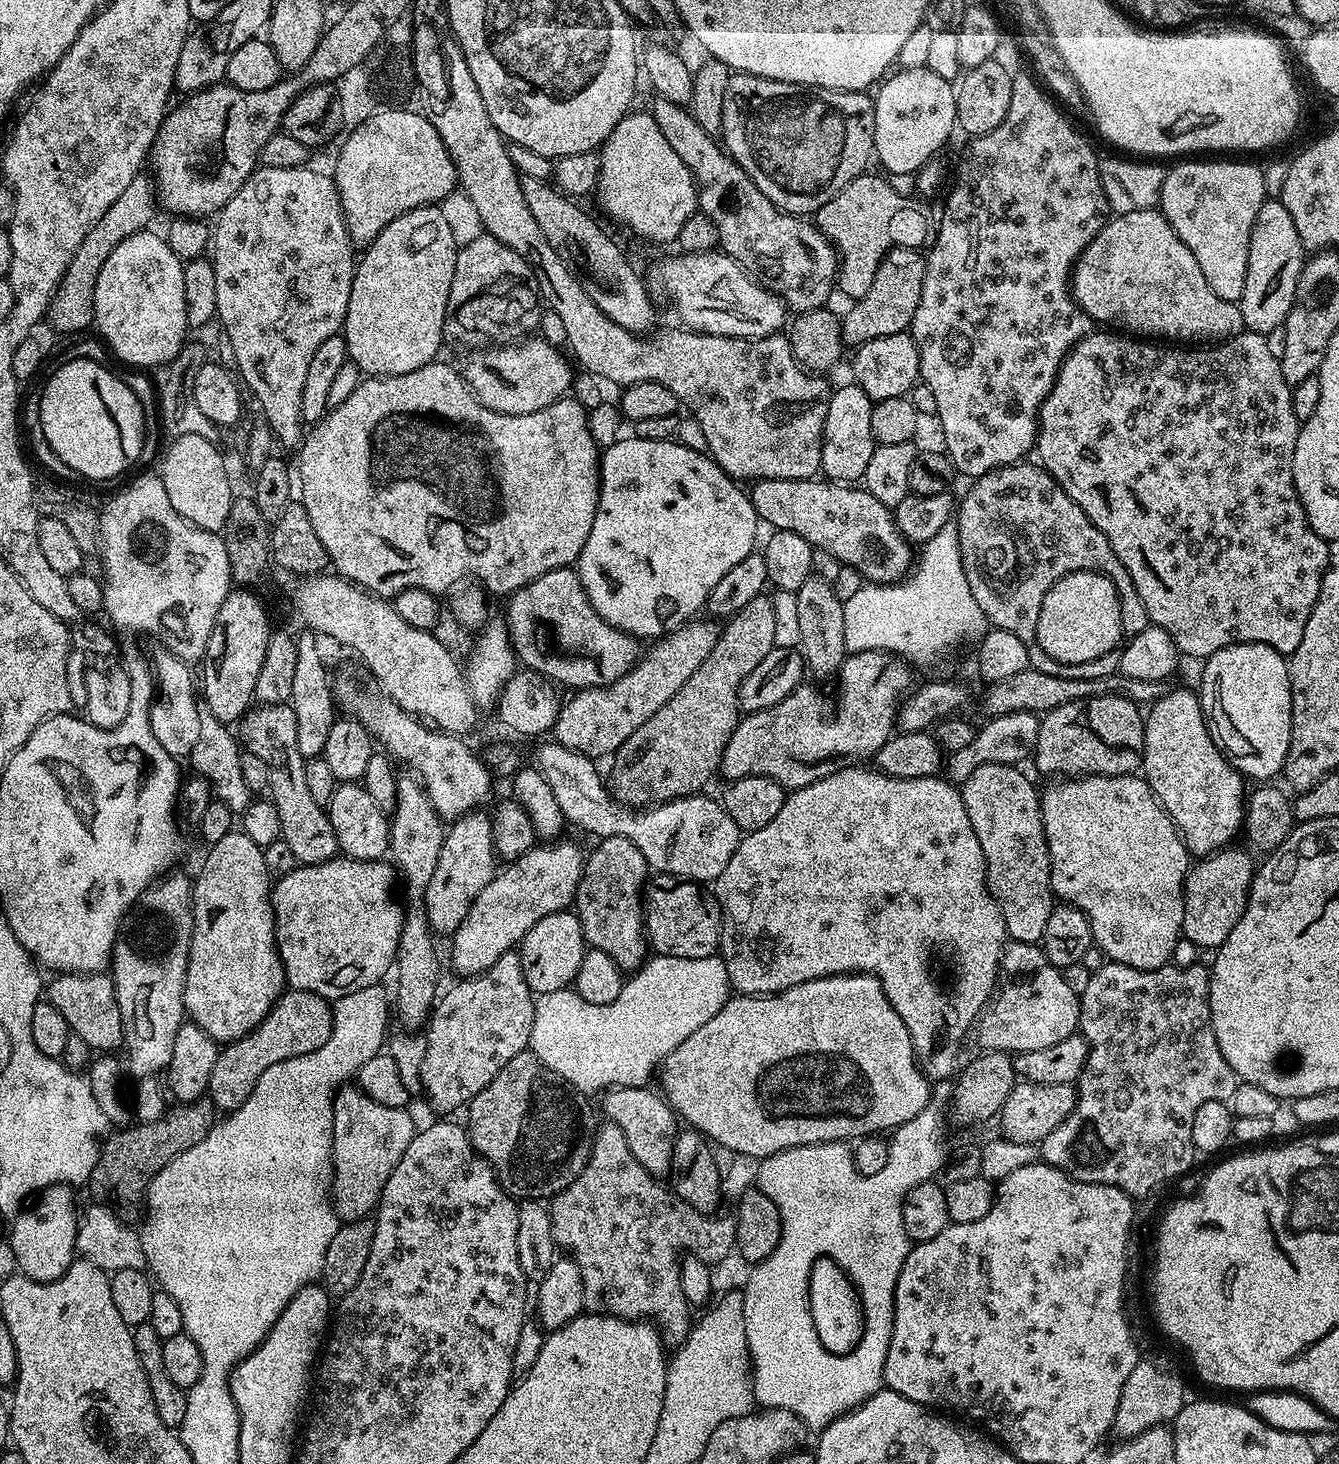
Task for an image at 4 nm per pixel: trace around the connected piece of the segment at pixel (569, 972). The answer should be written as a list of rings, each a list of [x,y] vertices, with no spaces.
[[[575,911],[555,912],[542,922],[538,922],[524,935],[518,945],[520,953],[520,969],[529,990],[534,994],[557,992],[569,987],[578,974],[578,966],[582,966],[582,958],[586,951],[586,941],[582,934],[580,920]]]

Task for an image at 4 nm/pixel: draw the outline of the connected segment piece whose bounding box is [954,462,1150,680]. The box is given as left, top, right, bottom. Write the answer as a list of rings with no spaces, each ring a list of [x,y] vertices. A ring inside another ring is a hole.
[[[1017,462],[1005,464],[1003,468],[995,468],[985,476],[977,476],[971,481],[972,489],[959,501],[954,523],[958,530],[960,549],[966,558],[962,564],[966,570],[966,580],[970,582],[970,590],[974,594],[974,602],[978,602],[981,617],[989,620],[993,629],[1010,631],[1019,641],[1024,642],[1026,653],[1029,654],[1031,667],[1042,670],[1042,674],[1055,674],[1057,678],[1082,678],[1093,680],[1113,675],[1120,667],[1119,655],[1111,654],[1098,657],[1097,660],[1082,662],[1081,665],[1068,665],[1055,661],[1036,644],[1039,610],[1047,591],[1064,575],[1072,571],[1103,572],[1113,580],[1121,602],[1121,622],[1123,631],[1129,637],[1136,636],[1149,627],[1150,621],[1146,614],[1146,606],[1142,606],[1142,598],[1138,598],[1138,590],[1134,590],[1134,582],[1130,582],[1130,574],[1126,574],[1126,566],[1118,562],[1118,554],[1114,554],[1114,546],[1086,518],[1082,506],[1058,486],[1054,477],[1041,468],[1039,463]],[[1000,518],[1020,520],[1022,534],[1026,542],[1030,542],[1030,554],[1026,558],[1026,568],[1030,568],[1030,578],[1024,584],[1018,584],[1010,596],[994,596],[994,592],[978,580],[978,572],[972,570],[972,558],[978,562],[976,548],[982,548],[982,536],[990,532],[990,524]]]

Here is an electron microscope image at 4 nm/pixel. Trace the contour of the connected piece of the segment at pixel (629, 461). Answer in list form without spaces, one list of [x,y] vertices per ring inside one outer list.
[[[632,436],[631,438],[621,438],[608,448],[603,449],[600,461],[598,510],[594,514],[594,526],[590,526],[590,538],[586,538],[580,551],[580,557],[577,558],[574,565],[575,572],[580,575],[580,582],[586,592],[586,598],[590,600],[590,606],[610,626],[637,638],[667,636],[675,628],[689,623],[699,613],[696,611],[699,608],[701,611],[707,605],[714,586],[718,586],[722,582],[722,578],[726,578],[726,574],[730,574],[730,570],[734,570],[734,566],[738,566],[738,562],[742,562],[742,558],[753,555],[755,548],[752,547],[756,544],[758,517],[749,493],[745,489],[743,492],[740,488],[743,487],[732,477],[727,476],[711,456],[698,450],[690,450],[685,444],[679,443],[675,439],[647,440]]]

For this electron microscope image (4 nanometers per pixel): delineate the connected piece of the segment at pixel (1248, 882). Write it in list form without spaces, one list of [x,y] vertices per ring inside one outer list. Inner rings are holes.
[[[1236,847],[1222,848],[1210,856],[1197,859],[1189,867],[1184,880],[1182,936],[1196,948],[1220,948],[1222,942],[1230,938],[1230,930],[1238,926],[1238,918],[1242,918],[1248,905],[1248,892],[1252,889],[1254,875],[1253,853]]]

